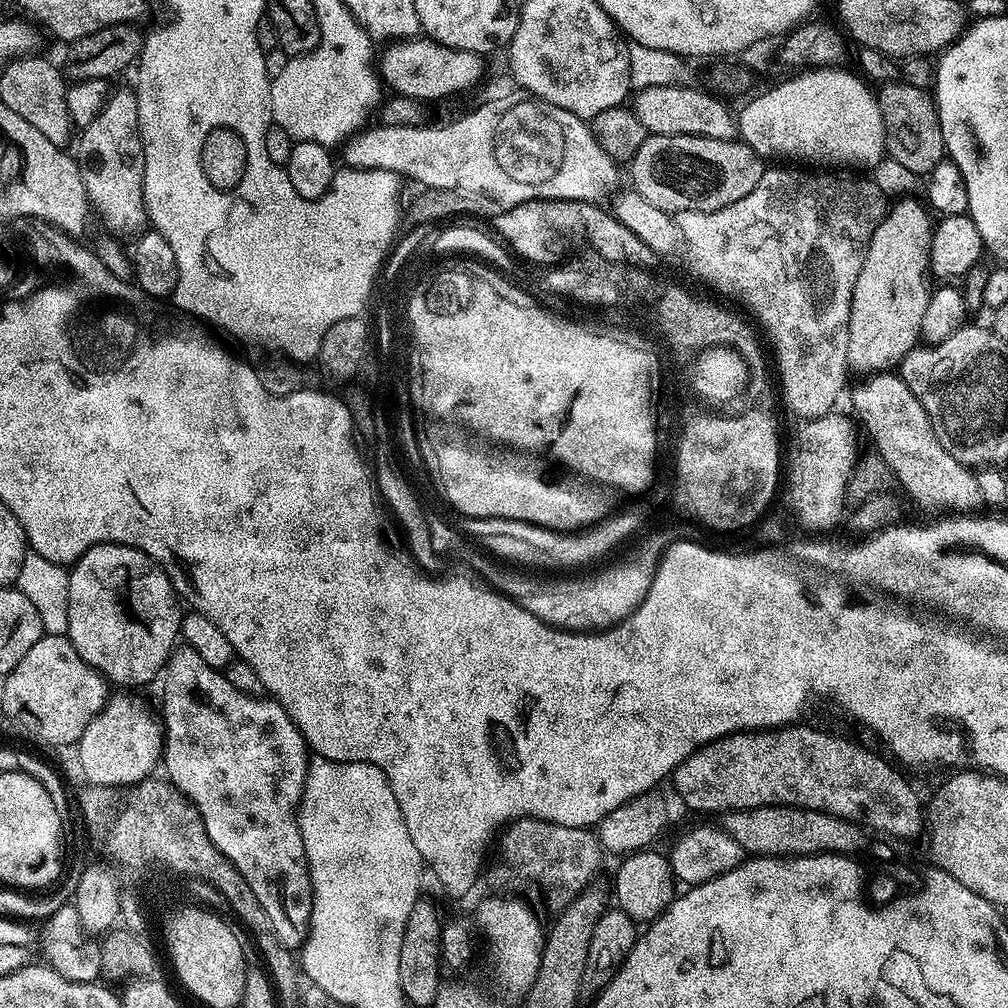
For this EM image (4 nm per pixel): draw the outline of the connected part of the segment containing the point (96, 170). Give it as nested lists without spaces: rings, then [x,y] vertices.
[[[131,87],[120,88],[104,101],[104,109],[79,133],[74,159],[80,168],[91,205],[100,210],[104,224],[124,236],[145,227],[144,211],[144,143],[140,137],[140,119],[136,93]]]

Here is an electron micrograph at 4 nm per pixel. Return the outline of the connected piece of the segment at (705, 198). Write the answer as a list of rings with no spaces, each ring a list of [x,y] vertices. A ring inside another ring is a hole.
[[[649,135],[642,146],[638,146],[638,154],[630,161],[632,168],[632,184],[635,195],[642,197],[652,206],[671,214],[682,212],[713,212],[730,206],[730,202],[738,202],[738,198],[746,198],[754,186],[762,179],[766,171],[765,157],[758,155],[749,144],[737,138],[719,140],[718,138],[702,138],[701,136],[654,136]]]

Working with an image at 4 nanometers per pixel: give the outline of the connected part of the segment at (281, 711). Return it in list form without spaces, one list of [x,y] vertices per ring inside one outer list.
[[[180,646],[173,651],[164,666],[163,680],[164,716],[162,715],[162,731],[164,733],[164,754],[162,768],[168,771],[166,773],[168,783],[196,808],[204,823],[210,842],[235,866],[238,874],[242,874],[246,886],[250,886],[250,890],[254,890],[254,898],[258,898],[266,918],[270,918],[270,926],[274,926],[282,946],[293,950],[299,949],[308,937],[308,927],[312,917],[312,879],[308,873],[308,859],[306,858],[306,850],[302,846],[302,834],[298,819],[300,800],[304,796],[304,779],[308,773],[310,759],[310,752],[305,745],[304,736],[296,729],[290,714],[286,714],[286,710],[279,702],[271,698],[257,698],[255,695],[239,692],[227,681],[223,671],[206,666],[206,662],[202,662],[202,658],[198,658],[198,654],[190,647]]]

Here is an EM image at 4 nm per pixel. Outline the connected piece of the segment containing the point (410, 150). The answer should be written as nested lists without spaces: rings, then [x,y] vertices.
[[[488,98],[473,112],[468,112],[465,116],[450,121],[449,124],[432,124],[429,128],[424,128],[425,126],[415,124],[386,126],[377,123],[376,128],[365,127],[359,132],[353,132],[344,140],[342,150],[344,150],[345,161],[343,163],[349,168],[358,170],[390,170],[401,178],[409,176],[410,179],[417,180],[420,183],[418,185],[424,188],[455,190],[460,194],[481,192],[496,204],[502,200],[519,200],[520,203],[531,200],[560,200],[560,168],[558,168],[558,178],[554,172],[554,176],[548,176],[544,180],[544,188],[542,188],[542,182],[520,182],[514,176],[504,174],[504,168],[498,162],[498,126],[506,116],[506,112],[508,108],[494,108],[494,98]]]

